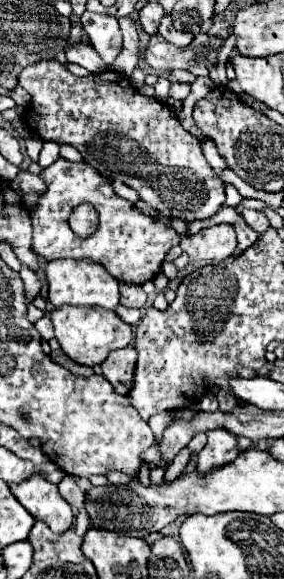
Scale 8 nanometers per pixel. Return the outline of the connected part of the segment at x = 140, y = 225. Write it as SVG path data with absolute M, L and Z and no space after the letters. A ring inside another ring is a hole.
M57 159L51 167L43 169L43 181L47 183L47 193L41 195L35 211L31 211L33 221L33 249L45 257L53 259L93 259L101 263L117 281L141 285L155 279L161 273L165 253L179 243L175 229L161 221L141 213L131 201L115 195L111 183L103 179L97 171L87 167L87 163L71 163ZM81 203L93 203L99 211L99 227L91 237L77 237L67 219L71 211Z

